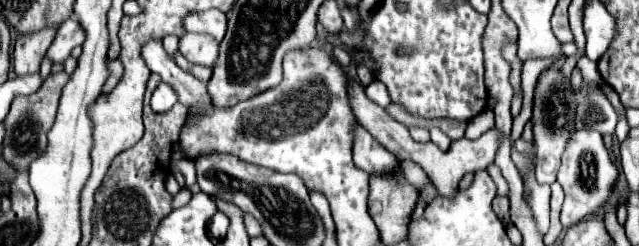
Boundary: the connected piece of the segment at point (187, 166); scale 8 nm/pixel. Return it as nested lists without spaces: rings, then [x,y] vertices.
[[[172,160],[172,168],[180,168],[180,172],[186,176],[186,188],[190,188],[192,184],[196,184],[196,170],[194,170],[194,162],[192,160]]]

